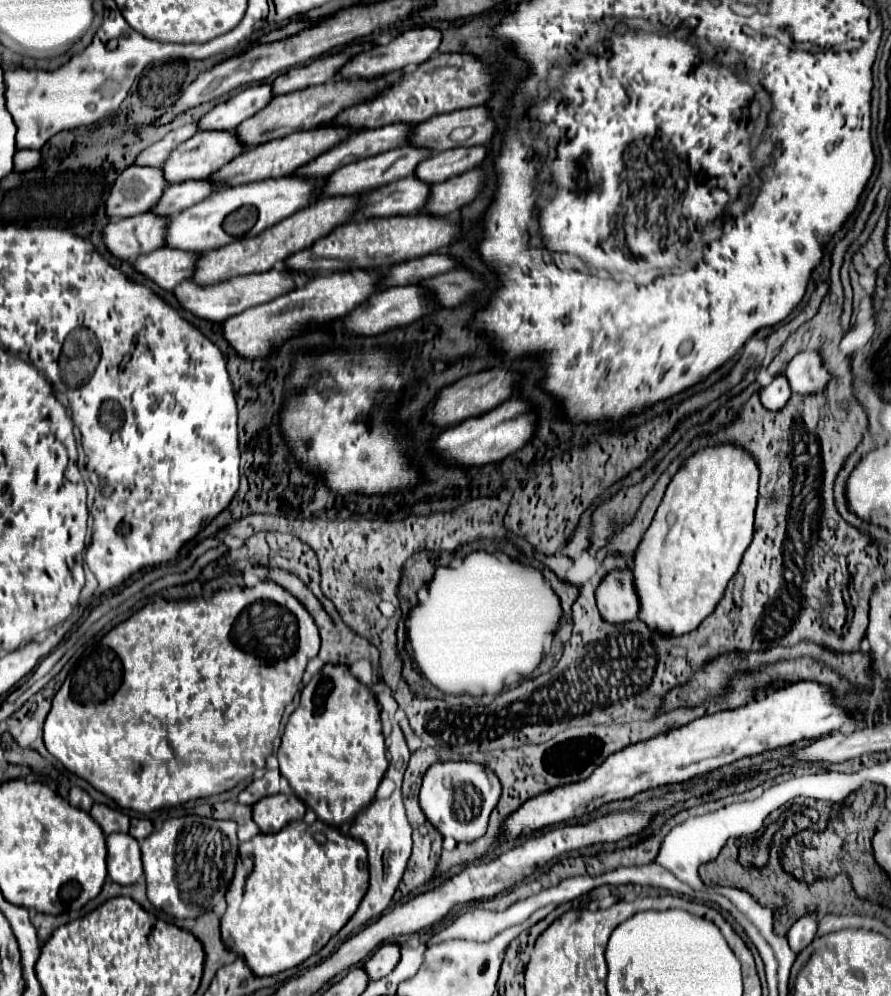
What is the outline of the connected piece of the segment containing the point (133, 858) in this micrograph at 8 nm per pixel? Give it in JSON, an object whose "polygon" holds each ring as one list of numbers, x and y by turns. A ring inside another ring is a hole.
{"polygon":[[110,834,106,838,108,876,116,884,134,884,142,876,140,846,128,834]]}

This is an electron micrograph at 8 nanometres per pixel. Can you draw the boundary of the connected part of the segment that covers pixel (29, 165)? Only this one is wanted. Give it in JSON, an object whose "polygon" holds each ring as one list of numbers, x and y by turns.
{"polygon":[[18,150,14,156,14,170,16,172,26,172,36,168,40,162,40,152,36,150]]}

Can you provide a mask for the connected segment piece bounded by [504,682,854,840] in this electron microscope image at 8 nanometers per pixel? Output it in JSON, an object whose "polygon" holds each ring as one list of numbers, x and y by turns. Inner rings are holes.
{"polygon":[[796,682,784,690,768,694,768,698,758,698,736,710,698,718,686,726,668,730,656,738,632,744,608,756,608,760,604,760,604,764,594,770,588,780,554,788,524,802,520,810,506,820,504,838,516,838,524,828,540,830,552,824,568,822,570,818,592,812,606,802,632,798,634,794,654,786,684,782,744,756,754,756,764,750,784,748,800,740,812,740,822,734,836,732,846,722,854,724,852,716,834,704,826,686,818,682]]}

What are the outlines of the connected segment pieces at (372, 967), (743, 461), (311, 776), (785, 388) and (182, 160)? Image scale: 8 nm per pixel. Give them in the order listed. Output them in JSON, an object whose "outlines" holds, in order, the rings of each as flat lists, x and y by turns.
{"outlines":[[[384,944,374,950,374,954,364,962,364,972,370,980,380,980,386,974,390,974,400,958,400,946,398,944]],[[728,442,700,448,672,476,656,516,640,542,640,554,634,560,634,584,640,598,638,618,652,630,676,636,686,634,716,608,728,580,738,570,742,554,752,542,758,474,760,470,752,454,744,446]],[[324,666,320,676,302,690,300,706,292,712,276,754,280,772,290,782,294,794,316,812,320,822,328,826,340,826,354,820,356,814,374,800,376,788,388,768,380,712,372,690,360,684,348,672,348,666]],[[778,374,778,376,774,376,774,380,768,386,760,388,760,402,768,410,780,410,788,402,790,394,792,392,790,392,786,376]],[[198,130,190,140,180,144,166,160,164,164,164,176,168,182,184,182,184,180,196,180,196,178,208,178,220,166,232,162,232,158,240,156,246,150,244,142,240,142,238,134,230,130]]]}

